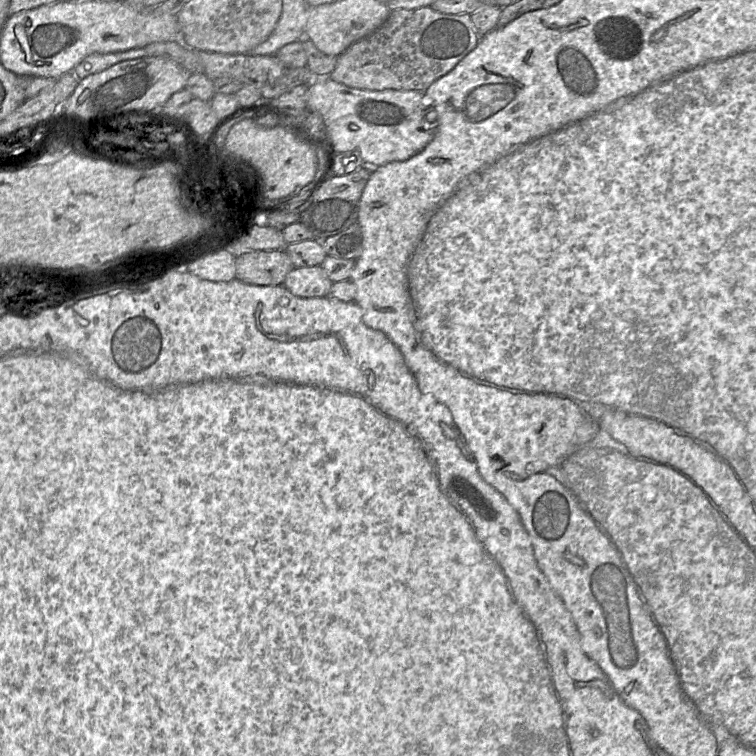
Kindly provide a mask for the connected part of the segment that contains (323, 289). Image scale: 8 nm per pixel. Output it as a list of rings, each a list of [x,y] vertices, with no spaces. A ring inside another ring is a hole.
[[[321,266],[294,268],[283,282],[287,290],[300,298],[326,297],[332,284]]]

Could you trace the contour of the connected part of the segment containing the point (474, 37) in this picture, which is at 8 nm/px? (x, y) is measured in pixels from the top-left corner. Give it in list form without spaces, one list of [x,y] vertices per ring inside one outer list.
[[[430,6],[393,10],[379,29],[352,44],[338,57],[336,68],[329,77],[337,83],[355,89],[416,90],[424,93],[432,83],[450,72],[471,52],[479,39],[480,35],[475,30],[470,14],[443,14]]]

